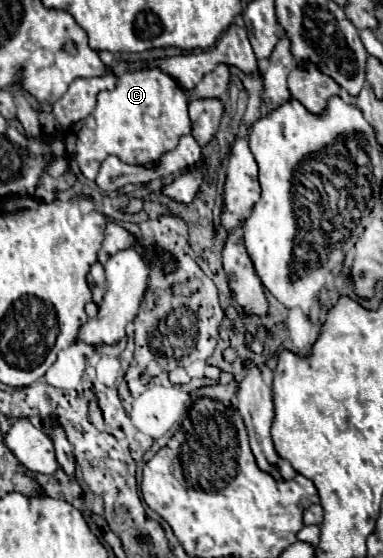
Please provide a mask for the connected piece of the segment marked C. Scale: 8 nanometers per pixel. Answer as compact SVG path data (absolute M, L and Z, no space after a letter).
M128 62L114 64L112 72L118 76L116 88L112 92L100 92L94 112L88 118L70 126L70 130L66 132L64 142L66 142L68 158L78 162L82 174L88 180L96 178L96 170L102 164L102 158L106 158L106 154L114 154L126 164L146 164L146 162L158 160L162 154L174 150L174 146L178 146L180 136L190 134L190 130L192 130L190 118L188 118L188 98L186 98L184 90L178 86L178 82L158 68L130 72L128 66L130 66Z

